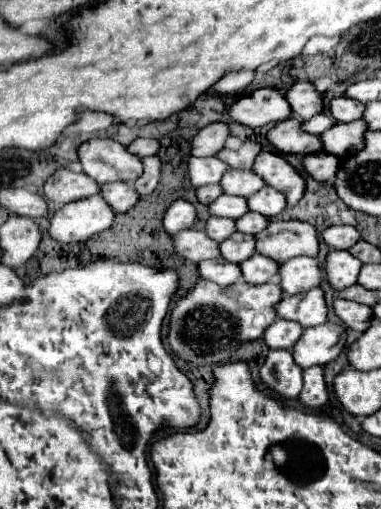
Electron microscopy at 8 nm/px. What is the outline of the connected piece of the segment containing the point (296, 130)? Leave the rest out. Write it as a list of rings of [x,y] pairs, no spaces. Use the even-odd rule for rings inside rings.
[[[286,118],[284,122],[278,122],[266,134],[266,140],[282,154],[314,154],[322,150],[318,136],[300,130],[300,122],[296,118]]]

